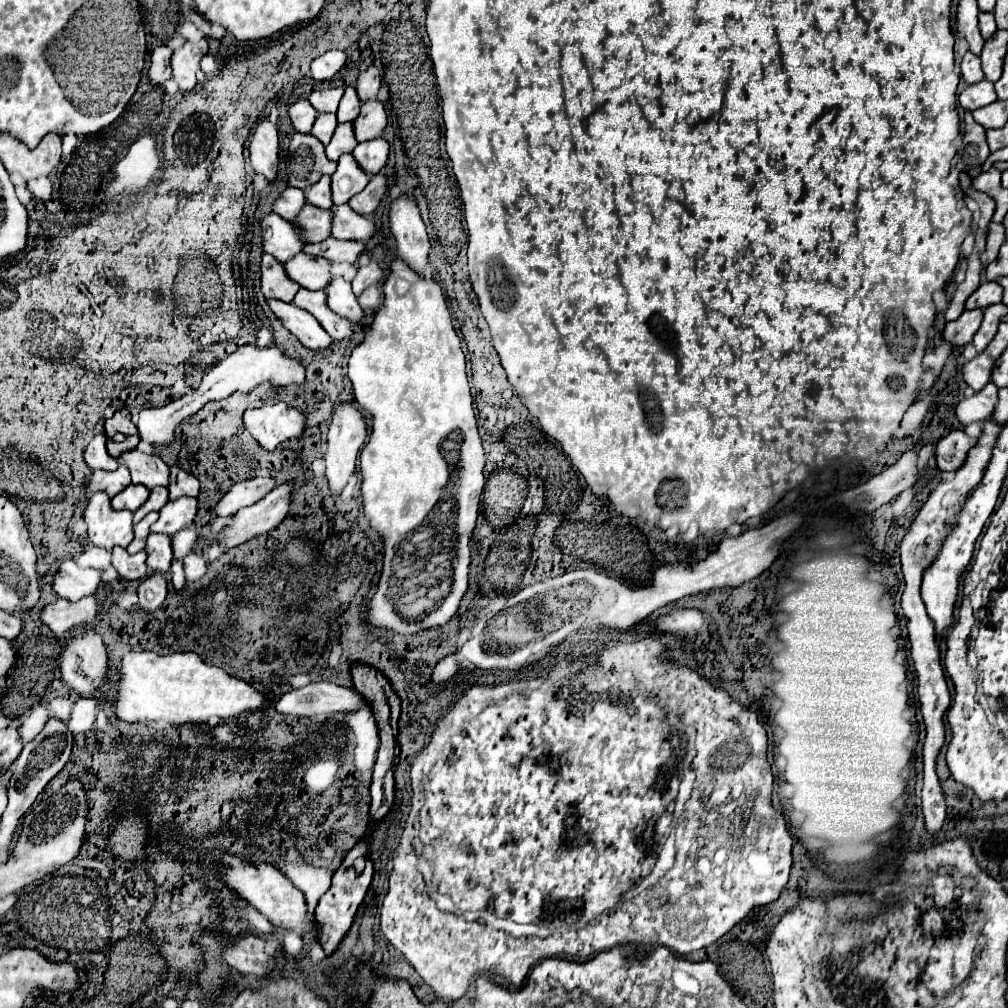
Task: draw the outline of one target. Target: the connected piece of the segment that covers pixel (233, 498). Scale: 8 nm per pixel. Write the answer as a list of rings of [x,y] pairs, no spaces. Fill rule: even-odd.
[[[257,476],[257,478],[237,482],[229,488],[229,492],[217,502],[217,506],[211,512],[217,516],[231,516],[231,514],[235,514],[235,510],[257,502],[271,490],[273,490],[273,478],[269,478],[269,476],[265,476],[265,478]]]

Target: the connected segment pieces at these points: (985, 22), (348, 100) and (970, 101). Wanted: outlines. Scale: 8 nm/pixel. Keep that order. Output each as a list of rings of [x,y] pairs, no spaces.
[[[981,12],[979,14],[979,30],[981,30],[981,36],[987,40],[995,34],[997,26],[995,26],[995,18],[991,12]]]
[[[345,88],[345,94],[339,102],[339,110],[337,110],[337,122],[353,122],[353,118],[357,118],[361,102],[357,100],[357,92],[353,92],[355,88]]]
[[[981,80],[977,84],[969,84],[959,94],[959,104],[965,110],[977,110],[977,108],[983,108],[983,106],[995,102],[995,100],[997,100],[995,88],[993,88],[993,82],[989,82],[989,80]]]

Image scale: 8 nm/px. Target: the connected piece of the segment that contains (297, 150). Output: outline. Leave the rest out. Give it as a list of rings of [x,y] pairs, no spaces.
[[[293,134],[289,144],[289,166],[287,186],[307,188],[313,186],[321,174],[333,174],[335,162],[325,158],[325,146],[311,134]]]

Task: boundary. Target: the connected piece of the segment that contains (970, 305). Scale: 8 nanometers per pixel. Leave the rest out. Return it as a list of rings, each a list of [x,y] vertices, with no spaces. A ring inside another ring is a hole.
[[[985,282],[969,296],[969,300],[965,302],[965,310],[973,310],[973,308],[985,310],[987,306],[1001,302],[1001,296],[1003,296],[1003,290],[997,282]]]

